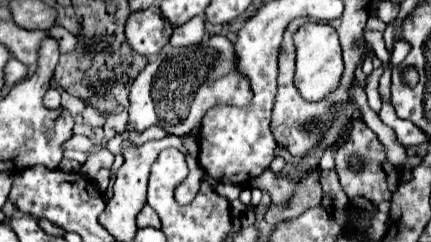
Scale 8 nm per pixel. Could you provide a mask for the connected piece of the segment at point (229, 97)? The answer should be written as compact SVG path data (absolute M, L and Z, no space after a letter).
M210 36L196 48L174 48L154 56L132 84L128 130L160 126L168 134L184 136L200 126L200 120L214 104L248 104L252 90L242 76L232 72L232 60L234 48L224 36Z

